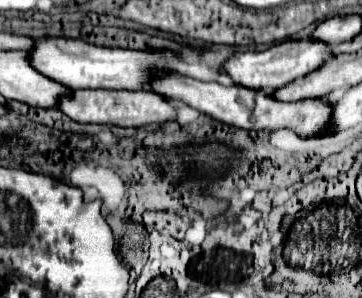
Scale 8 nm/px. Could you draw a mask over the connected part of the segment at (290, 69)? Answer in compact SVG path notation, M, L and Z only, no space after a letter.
M300 38L300 40L284 40L280 44L270 46L264 52L240 52L236 54L236 58L230 58L224 64L224 72L230 74L230 78L234 80L234 84L246 86L246 88L254 88L254 90L274 90L274 88L282 88L282 84L290 84L296 78L302 78L310 72L314 72L314 68L320 68L330 56L332 52L332 44L322 44L322 40L314 40L314 38Z

